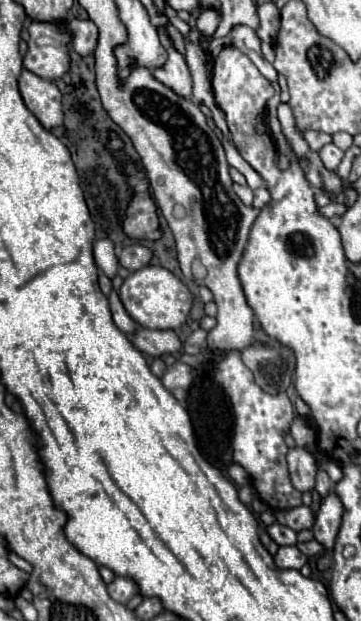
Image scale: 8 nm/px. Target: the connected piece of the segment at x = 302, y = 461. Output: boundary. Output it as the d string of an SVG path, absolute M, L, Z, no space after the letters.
M292 448L288 452L288 470L292 486L300 492L312 492L316 486L316 460L304 448Z

